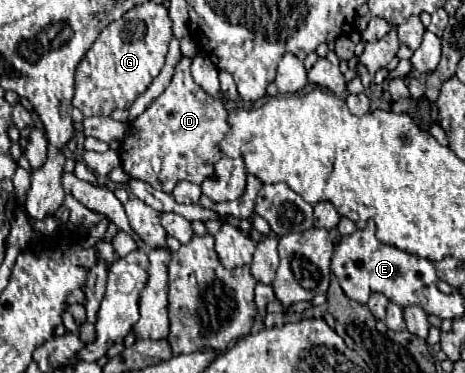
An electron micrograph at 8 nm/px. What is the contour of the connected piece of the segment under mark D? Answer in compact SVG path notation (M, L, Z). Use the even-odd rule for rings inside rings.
M190 58L178 62L170 86L130 124L130 132L118 148L124 172L162 192L172 192L180 180L202 184L214 172L214 162L222 158L218 142L230 130L224 104L192 80L190 62Z

